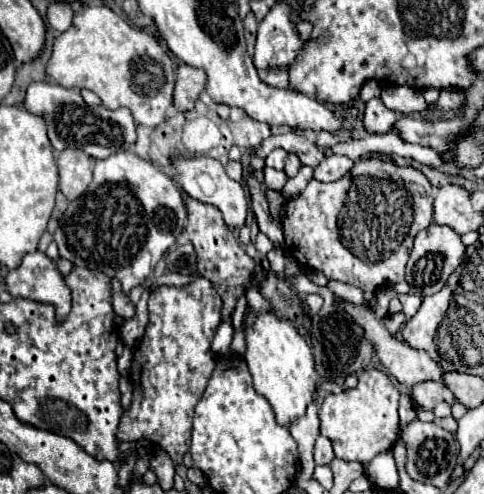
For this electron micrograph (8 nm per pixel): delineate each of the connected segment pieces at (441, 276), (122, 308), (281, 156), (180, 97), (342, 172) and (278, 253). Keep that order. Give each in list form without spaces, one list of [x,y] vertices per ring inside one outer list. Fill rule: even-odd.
[[[431,224],[429,228],[421,230],[415,236],[415,246],[407,262],[407,284],[411,286],[411,292],[417,296],[429,296],[439,292],[447,284],[447,278],[461,264],[463,256],[465,256],[465,246],[453,228]]]
[[[111,278],[111,302],[113,302],[113,308],[115,308],[117,316],[129,320],[135,314],[135,306],[129,300],[129,296],[123,292],[121,282],[117,278]]]
[[[277,148],[277,150],[273,150],[273,152],[265,158],[265,166],[275,168],[275,170],[283,170],[283,166],[285,166],[285,156],[287,156],[287,152],[281,150],[281,148]]]
[[[181,64],[177,68],[173,106],[177,110],[193,110],[199,94],[205,90],[205,84],[207,84],[207,76],[203,70]]]
[[[331,154],[325,160],[319,162],[319,166],[315,168],[313,178],[319,182],[335,182],[343,176],[347,176],[347,172],[351,170],[353,160],[349,156],[341,156],[341,154]]]
[[[273,248],[265,254],[265,258],[269,260],[269,266],[275,274],[283,274],[283,268],[285,268],[285,252],[281,248]]]

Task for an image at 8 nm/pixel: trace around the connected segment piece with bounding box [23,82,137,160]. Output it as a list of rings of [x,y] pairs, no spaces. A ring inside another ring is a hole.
[[[35,82],[27,90],[23,106],[29,112],[45,118],[49,140],[57,152],[65,148],[81,148],[87,156],[99,160],[123,150],[131,150],[137,140],[135,122],[127,108],[107,110],[105,106],[87,106],[77,88],[65,88],[51,82]]]

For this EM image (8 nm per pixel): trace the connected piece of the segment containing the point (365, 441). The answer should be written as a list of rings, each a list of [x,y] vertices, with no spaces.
[[[363,370],[359,376],[359,384],[351,390],[343,390],[339,394],[329,394],[321,408],[319,408],[319,420],[321,420],[321,434],[327,436],[333,444],[333,452],[341,460],[359,460],[369,462],[373,456],[387,452],[393,448],[393,444],[399,438],[401,426],[399,426],[399,390],[393,386],[393,382],[387,378],[381,370]]]

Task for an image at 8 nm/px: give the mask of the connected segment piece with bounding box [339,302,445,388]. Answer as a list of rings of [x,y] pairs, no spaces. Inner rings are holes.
[[[341,302],[339,308],[343,308],[345,312],[349,312],[349,314],[355,318],[355,322],[365,328],[365,336],[369,336],[369,340],[373,342],[381,364],[383,364],[383,366],[389,370],[389,374],[393,374],[401,384],[405,384],[405,386],[411,388],[411,386],[415,386],[415,384],[419,384],[419,382],[425,382],[425,380],[441,380],[441,378],[443,378],[445,370],[443,370],[435,360],[431,360],[425,350],[415,350],[415,348],[411,348],[409,344],[405,344],[405,342],[401,342],[401,340],[389,336],[389,332],[385,330],[383,322],[381,322],[367,306],[355,306],[355,304],[349,304],[349,302]]]

